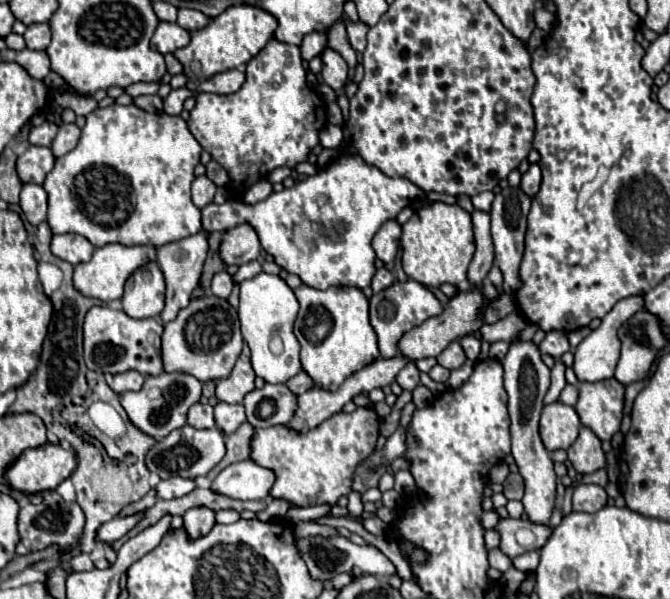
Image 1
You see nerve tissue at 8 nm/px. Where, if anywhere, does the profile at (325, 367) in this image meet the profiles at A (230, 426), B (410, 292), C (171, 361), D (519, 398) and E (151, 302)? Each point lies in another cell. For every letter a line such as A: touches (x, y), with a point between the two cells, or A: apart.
A: apart
B: touches (372, 328)
C: apart
D: apart
E: apart

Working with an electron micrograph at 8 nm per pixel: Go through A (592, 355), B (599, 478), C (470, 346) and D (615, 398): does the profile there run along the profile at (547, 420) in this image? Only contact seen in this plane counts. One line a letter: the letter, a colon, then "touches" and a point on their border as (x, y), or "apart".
A: apart
B: apart
C: apart
D: touches (578, 415)

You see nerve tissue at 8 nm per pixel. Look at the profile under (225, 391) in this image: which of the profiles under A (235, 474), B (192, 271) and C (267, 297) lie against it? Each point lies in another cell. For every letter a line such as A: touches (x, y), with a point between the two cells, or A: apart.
A: apart
B: apart
C: touches (252, 367)

